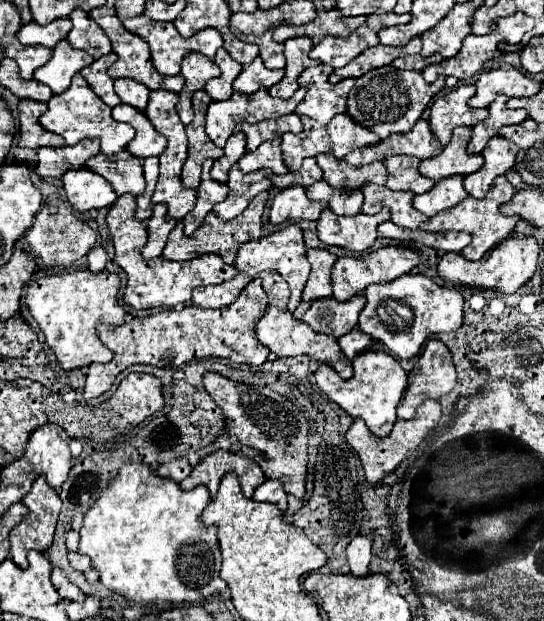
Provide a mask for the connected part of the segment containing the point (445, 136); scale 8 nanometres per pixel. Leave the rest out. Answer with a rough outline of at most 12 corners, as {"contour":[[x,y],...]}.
{"contour":[[474,86],[438,96],[430,128],[448,144],[454,126],[476,126],[488,110],[470,108]]}

